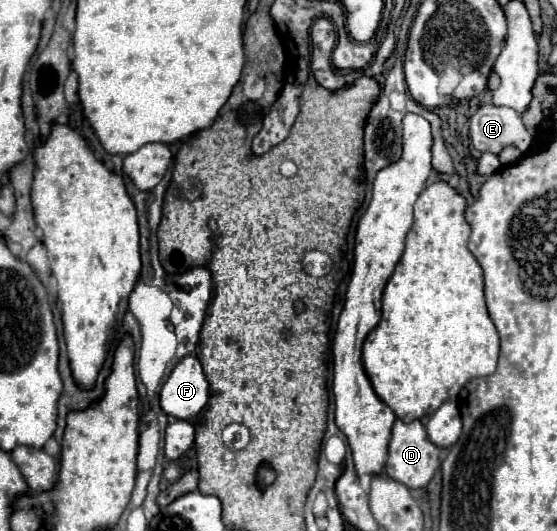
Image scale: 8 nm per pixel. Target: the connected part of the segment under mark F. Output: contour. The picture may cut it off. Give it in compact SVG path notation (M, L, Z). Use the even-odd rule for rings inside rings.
M184 356L160 390L160 406L168 416L188 420L196 416L210 398L210 386L196 356Z

